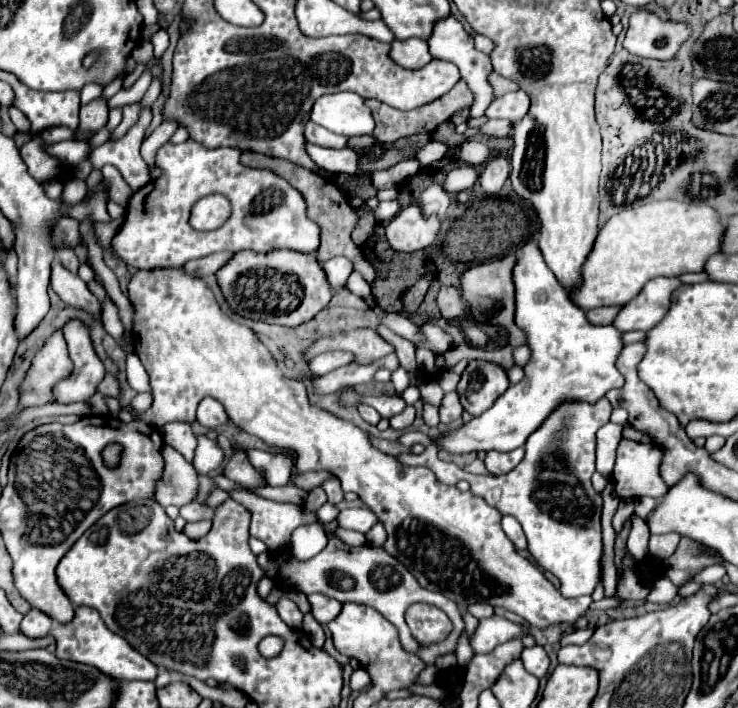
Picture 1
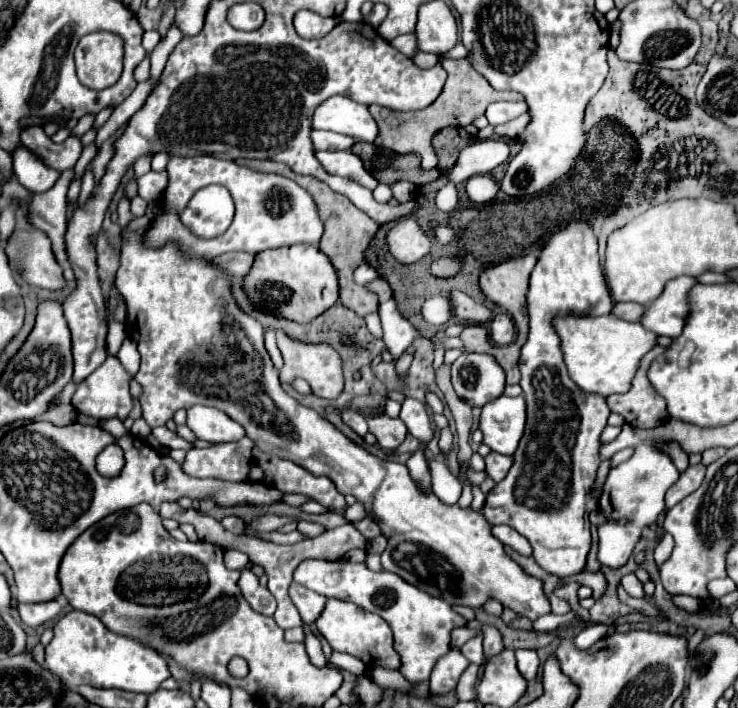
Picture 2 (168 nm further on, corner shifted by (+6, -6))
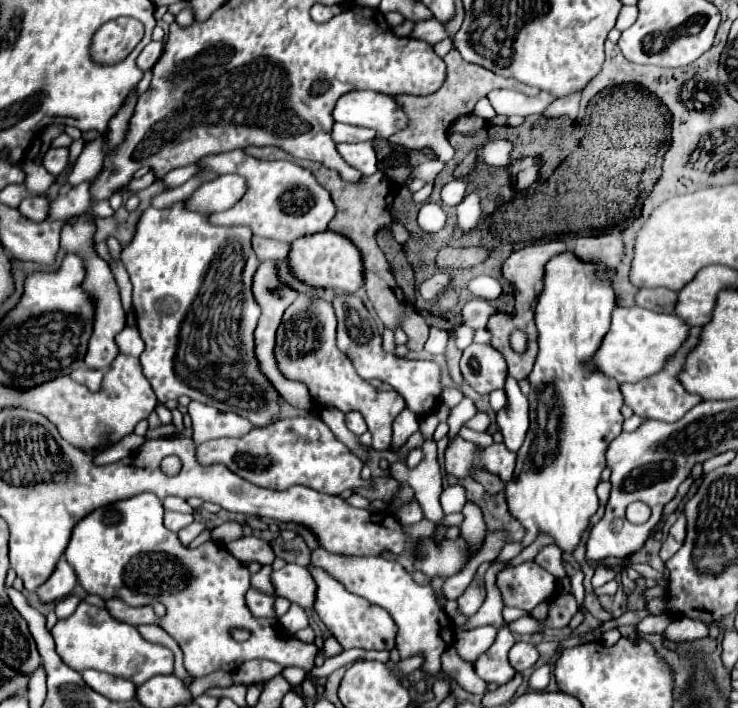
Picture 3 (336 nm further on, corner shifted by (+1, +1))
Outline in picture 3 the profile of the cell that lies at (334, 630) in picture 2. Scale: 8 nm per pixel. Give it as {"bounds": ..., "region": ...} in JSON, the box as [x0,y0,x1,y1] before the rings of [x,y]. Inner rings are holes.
{"bounds":[308,566,396,650],"region":[[[308,566],[308,572],[312,574],[316,582],[316,602],[314,610],[318,612],[320,620],[328,626],[332,636],[340,642],[344,650],[350,648],[362,648],[362,650],[392,650],[394,638],[396,638],[396,624],[390,618],[390,614],[364,600],[362,596],[356,596],[344,588],[342,582],[338,582],[334,576],[330,576],[326,570],[318,566]]]}

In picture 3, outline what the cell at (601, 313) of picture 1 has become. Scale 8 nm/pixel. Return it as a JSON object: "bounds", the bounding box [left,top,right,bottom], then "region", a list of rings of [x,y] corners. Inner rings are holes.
{"bounds":[636,288,678,314],"region":[[[642,288],[636,294],[636,304],[654,312],[664,312],[670,314],[674,312],[674,306],[678,302],[678,292],[670,288]]]}

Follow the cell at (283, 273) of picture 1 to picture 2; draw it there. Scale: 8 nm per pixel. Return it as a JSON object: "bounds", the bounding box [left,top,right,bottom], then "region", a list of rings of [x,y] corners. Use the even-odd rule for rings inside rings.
{"bounds":[243,245,339,323],"region":[[[291,245],[255,255],[255,263],[243,279],[243,293],[249,303],[263,311],[295,323],[309,323],[339,299],[337,275],[331,261],[317,245]]]}

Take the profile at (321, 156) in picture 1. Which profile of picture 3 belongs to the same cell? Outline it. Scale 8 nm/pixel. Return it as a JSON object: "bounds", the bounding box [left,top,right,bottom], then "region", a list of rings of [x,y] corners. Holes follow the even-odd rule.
{"bounds":[338,142,376,176],"region":[[[360,142],[360,144],[338,144],[338,152],[344,156],[344,160],[360,170],[364,176],[370,176],[376,172],[376,152],[372,148],[372,142]]]}

